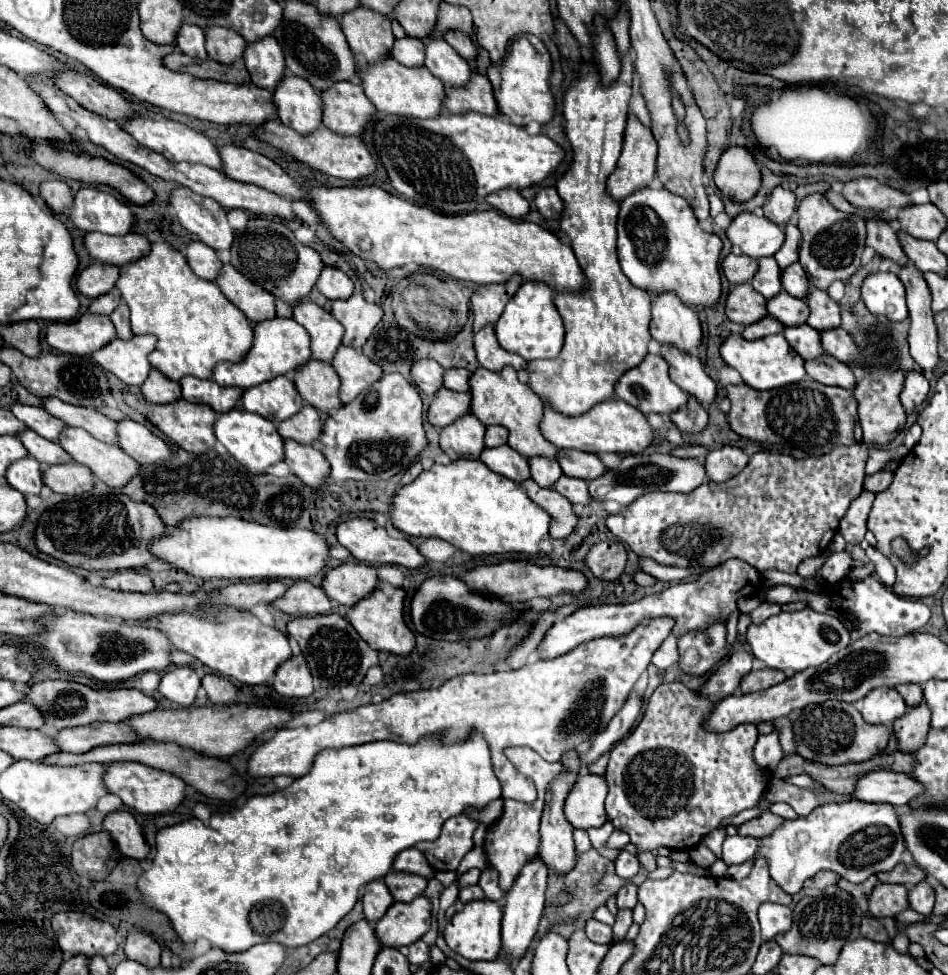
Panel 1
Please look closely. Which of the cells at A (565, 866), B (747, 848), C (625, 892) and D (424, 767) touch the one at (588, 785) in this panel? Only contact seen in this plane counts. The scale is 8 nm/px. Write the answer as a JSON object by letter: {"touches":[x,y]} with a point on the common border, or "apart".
{"A":{"touches":[564,802]},"B":"apart","C":"apart","D":"apart"}

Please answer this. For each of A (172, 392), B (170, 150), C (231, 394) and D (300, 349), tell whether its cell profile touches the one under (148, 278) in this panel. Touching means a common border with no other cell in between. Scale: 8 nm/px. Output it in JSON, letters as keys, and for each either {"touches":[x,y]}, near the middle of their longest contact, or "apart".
{"A":{"touches":[165,376]},"B":"apart","C":{"touches":[195,377]},"D":{"touches":[238,361]}}

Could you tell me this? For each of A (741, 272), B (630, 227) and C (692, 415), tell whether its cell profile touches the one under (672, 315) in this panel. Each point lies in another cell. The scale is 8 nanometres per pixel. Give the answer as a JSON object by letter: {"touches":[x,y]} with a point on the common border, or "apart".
{"A":"apart","B":{"touches":[675,295]},"C":"apart"}

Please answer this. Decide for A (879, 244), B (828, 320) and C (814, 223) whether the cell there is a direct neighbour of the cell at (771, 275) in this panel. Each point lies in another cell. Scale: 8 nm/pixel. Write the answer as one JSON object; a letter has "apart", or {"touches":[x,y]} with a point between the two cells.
{"A":"apart","B":"apart","C":"apart"}

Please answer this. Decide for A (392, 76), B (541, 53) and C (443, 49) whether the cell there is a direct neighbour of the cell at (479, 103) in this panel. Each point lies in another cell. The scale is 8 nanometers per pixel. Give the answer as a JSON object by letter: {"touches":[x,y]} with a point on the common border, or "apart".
{"A":{"touches":[444,98]},"B":{"touches":[494,95]},"C":{"touches":[464,85]}}

